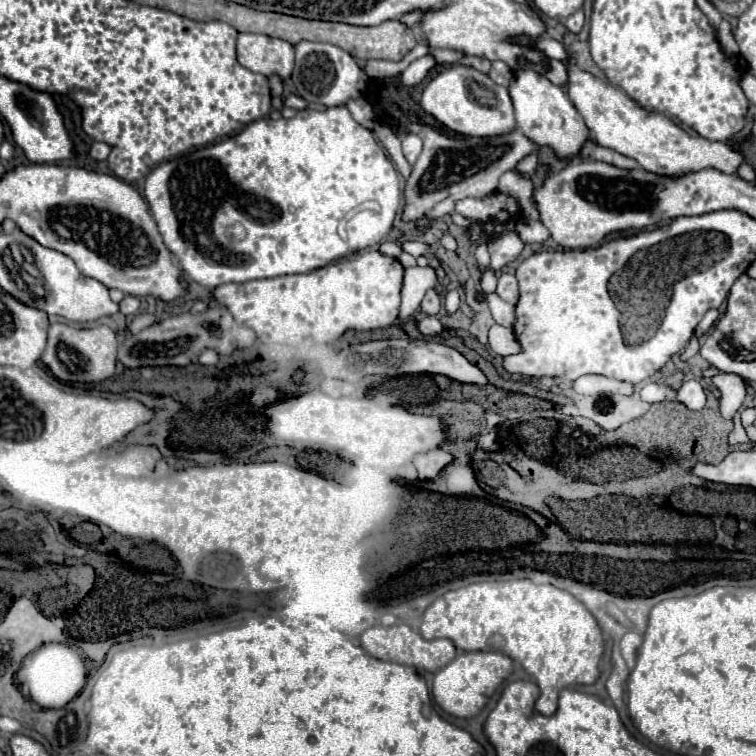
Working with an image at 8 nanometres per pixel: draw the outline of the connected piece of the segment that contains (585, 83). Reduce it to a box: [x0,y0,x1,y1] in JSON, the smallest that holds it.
[563,59,743,177]

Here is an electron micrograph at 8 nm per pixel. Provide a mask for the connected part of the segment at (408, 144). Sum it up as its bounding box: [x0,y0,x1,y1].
[403,133,423,165]

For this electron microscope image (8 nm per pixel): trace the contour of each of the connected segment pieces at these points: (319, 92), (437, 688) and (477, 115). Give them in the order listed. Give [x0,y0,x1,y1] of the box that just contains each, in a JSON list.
[[293,41,369,107],[431,651,513,719],[421,65,517,137]]

